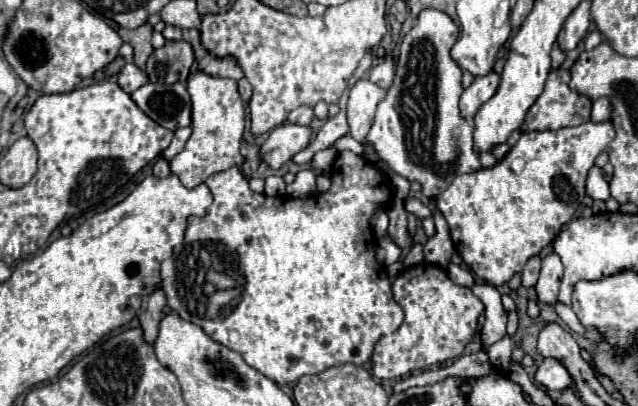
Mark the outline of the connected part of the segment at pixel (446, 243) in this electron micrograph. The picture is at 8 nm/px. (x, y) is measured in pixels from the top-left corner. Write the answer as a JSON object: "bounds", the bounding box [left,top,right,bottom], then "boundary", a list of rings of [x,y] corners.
{"bounds":[423,210,453,268],"boundary":[[[435,210],[433,214],[433,220],[435,220],[435,228],[437,228],[437,234],[433,238],[427,240],[423,252],[425,252],[425,260],[429,264],[435,264],[435,266],[443,266],[447,268],[449,260],[451,260],[451,254],[453,254],[453,242],[451,242],[451,236],[449,236],[449,228],[447,228],[447,222],[445,222],[445,216]]]}

